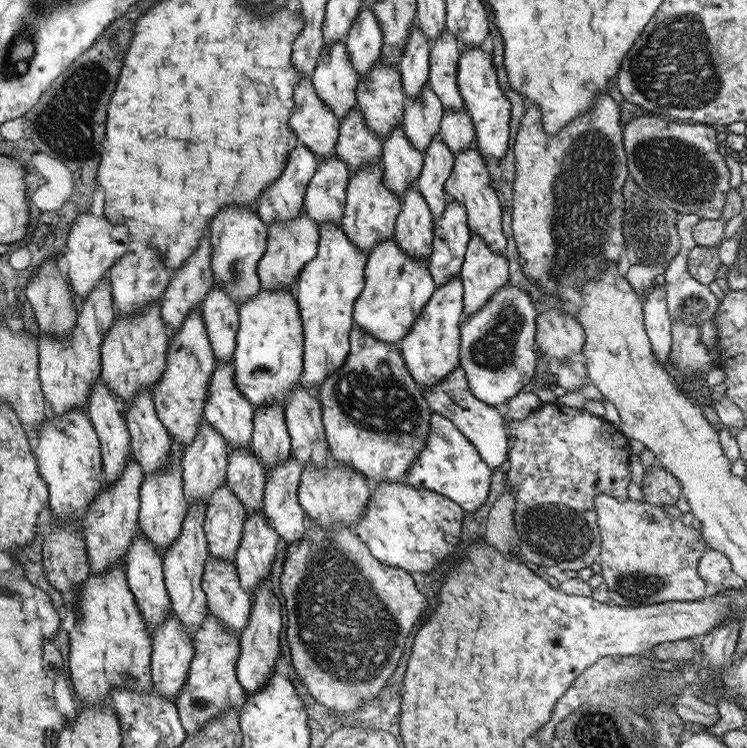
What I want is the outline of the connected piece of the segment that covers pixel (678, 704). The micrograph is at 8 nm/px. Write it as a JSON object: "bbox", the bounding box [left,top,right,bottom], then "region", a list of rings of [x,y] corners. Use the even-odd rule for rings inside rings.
{"bbox":[671,694,719,728],"region":[[[671,694],[671,698],[675,698],[675,714],[687,724],[701,724],[707,728],[719,720],[717,706],[705,704],[705,700],[697,700],[691,694]]]}

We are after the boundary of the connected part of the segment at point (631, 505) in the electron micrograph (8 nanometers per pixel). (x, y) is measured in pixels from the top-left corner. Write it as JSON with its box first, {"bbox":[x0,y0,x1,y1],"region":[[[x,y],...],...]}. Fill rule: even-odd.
{"bbox":[595,494,705,608],"region":[[[597,494],[595,498],[595,508],[597,508],[597,526],[599,532],[603,534],[603,550],[599,554],[599,564],[601,564],[601,578],[607,586],[607,594],[609,594],[609,604],[613,606],[623,606],[623,608],[645,608],[645,606],[653,606],[653,604],[663,604],[663,602],[699,602],[705,596],[705,584],[703,580],[699,580],[699,558],[705,554],[705,546],[703,546],[703,538],[699,530],[693,530],[691,526],[683,526],[681,524],[681,514],[679,518],[669,518],[663,508],[655,508],[647,502],[633,502],[631,498],[627,498],[627,502],[617,502],[611,498],[611,494]]]}

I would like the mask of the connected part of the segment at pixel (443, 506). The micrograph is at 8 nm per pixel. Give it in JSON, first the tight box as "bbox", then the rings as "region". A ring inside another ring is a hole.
{"bbox":[355,482,463,576],"region":[[[381,482],[375,484],[375,494],[371,494],[371,500],[355,524],[355,534],[379,562],[397,566],[397,570],[411,576],[413,572],[427,576],[437,564],[441,566],[455,556],[461,538],[461,522],[463,512],[459,504],[441,498],[441,494],[407,486],[407,482]]]}

